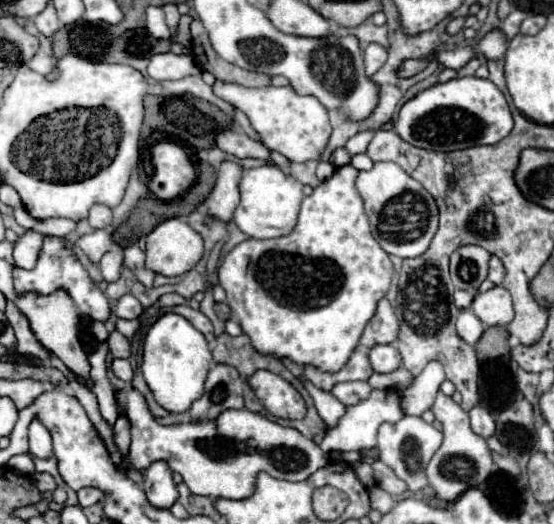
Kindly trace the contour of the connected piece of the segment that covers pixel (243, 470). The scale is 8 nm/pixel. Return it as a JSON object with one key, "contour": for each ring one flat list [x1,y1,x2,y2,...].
{"contour":[[129,388,115,390,119,410,127,410,131,420,131,448,119,470,145,470,155,460,165,460,173,472,179,472,193,494,243,500,255,492,259,472,281,480,307,480,315,470,329,462,329,456,299,430,281,426,247,408,223,410,215,420,181,422,161,426,151,416,145,398]]}

